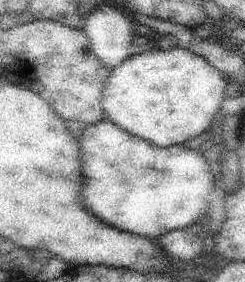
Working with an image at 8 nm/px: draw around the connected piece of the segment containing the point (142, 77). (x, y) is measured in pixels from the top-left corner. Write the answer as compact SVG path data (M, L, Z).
M150 50L126 58L110 72L102 90L102 108L108 120L132 136L148 140L160 148L184 146L188 140L208 132L222 110L228 80L206 58L184 50Z

